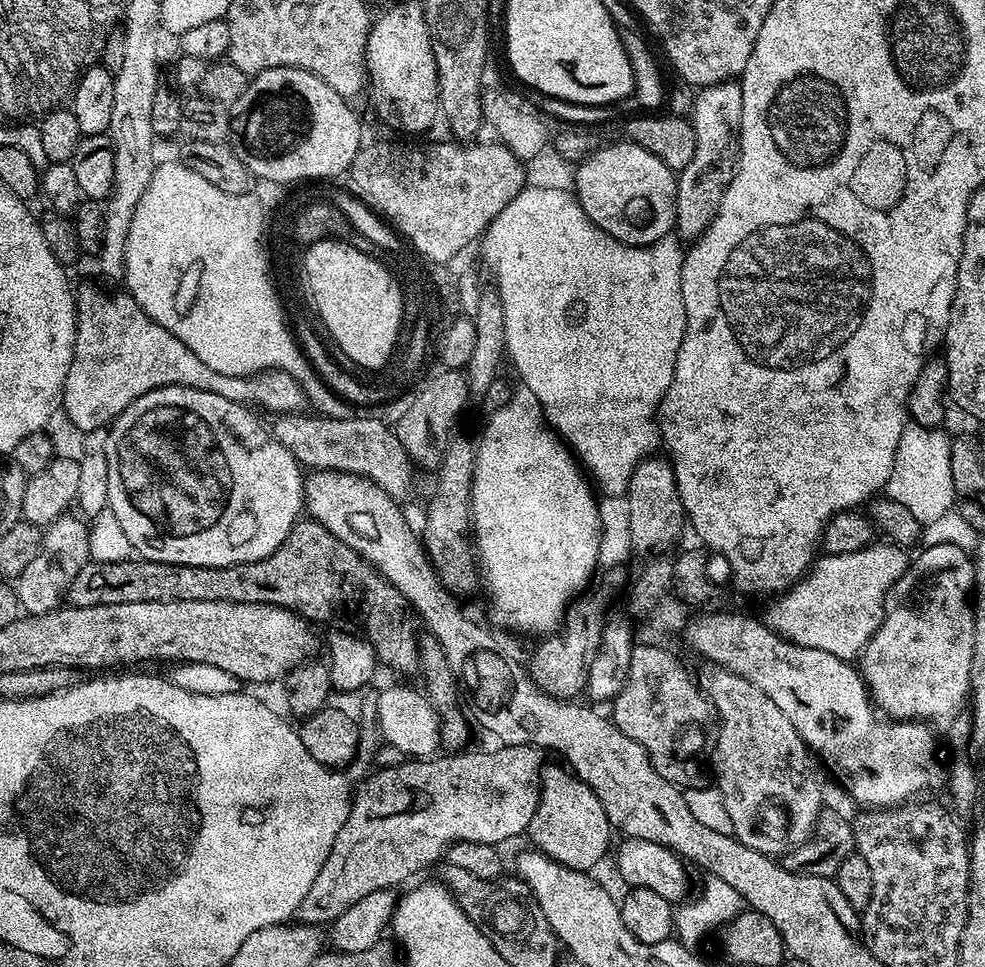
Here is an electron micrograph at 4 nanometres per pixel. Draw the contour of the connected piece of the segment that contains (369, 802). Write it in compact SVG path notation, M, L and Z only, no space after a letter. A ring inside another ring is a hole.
M529 744L526 746L496 746L493 752L464 751L468 750L453 751L456 752L453 756L440 756L441 754L436 754L431 758L408 758L392 767L381 767L379 770L376 770L376 773L363 786L361 792L355 795L347 820L338 832L338 836L331 846L330 854L327 855L326 862L322 864L322 868L318 872L317 877L314 878L314 883L310 890L304 892L302 900L297 905L297 917L301 923L309 926L329 925L342 912L348 910L355 902L359 902L361 898L365 898L371 892L382 890L383 888L395 889L397 887L396 884L402 883L407 876L412 876L415 872L420 872L423 868L430 867L432 863L435 865L445 855L446 849L458 842L482 842L483 844L504 846L507 840L512 840L515 836L520 835L523 837L527 833L530 822L538 810L540 789L542 787L542 769L545 767L545 753L541 749L531 748Z

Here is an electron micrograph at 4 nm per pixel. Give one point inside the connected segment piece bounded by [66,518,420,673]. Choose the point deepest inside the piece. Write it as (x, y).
(312, 572)

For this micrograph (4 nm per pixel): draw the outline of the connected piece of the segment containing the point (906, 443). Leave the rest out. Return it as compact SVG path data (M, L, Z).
M912 424L904 429L894 458L894 470L888 479L887 497L906 506L921 525L927 525L953 511L956 495L950 462L953 437L940 428Z

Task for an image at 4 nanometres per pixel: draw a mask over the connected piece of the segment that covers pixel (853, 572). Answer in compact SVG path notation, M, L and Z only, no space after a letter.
M874 542L850 554L821 555L803 578L769 603L773 604L769 606L768 616L766 615L768 627L792 644L826 650L826 654L834 654L849 662L855 661L863 653L872 635L880 629L885 614L885 596L894 582L906 572L910 563L910 556L907 556L909 553L903 547L891 542L882 543L884 544Z

